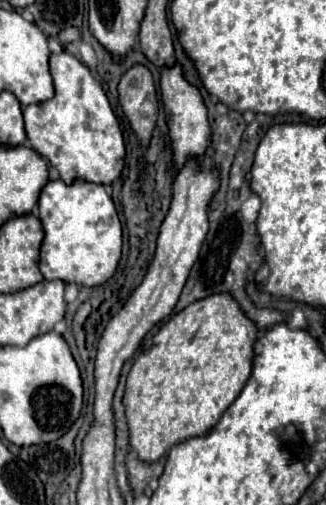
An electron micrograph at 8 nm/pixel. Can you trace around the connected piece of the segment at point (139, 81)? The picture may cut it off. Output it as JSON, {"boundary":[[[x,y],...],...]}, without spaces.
{"boundary":[[[134,66],[128,70],[118,86],[120,106],[130,120],[130,126],[142,148],[148,148],[152,130],[158,118],[158,100],[152,74],[146,66]]]}

